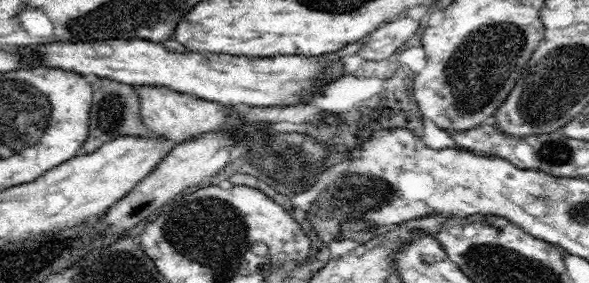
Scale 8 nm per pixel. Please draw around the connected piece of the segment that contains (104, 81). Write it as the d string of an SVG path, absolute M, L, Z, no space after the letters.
M96 78L91 84L93 100L88 118L88 138L81 147L81 153L98 150L104 142L114 140L118 136L141 136L146 138L151 133L142 123L140 117L140 97L131 84L116 82L108 78Z

